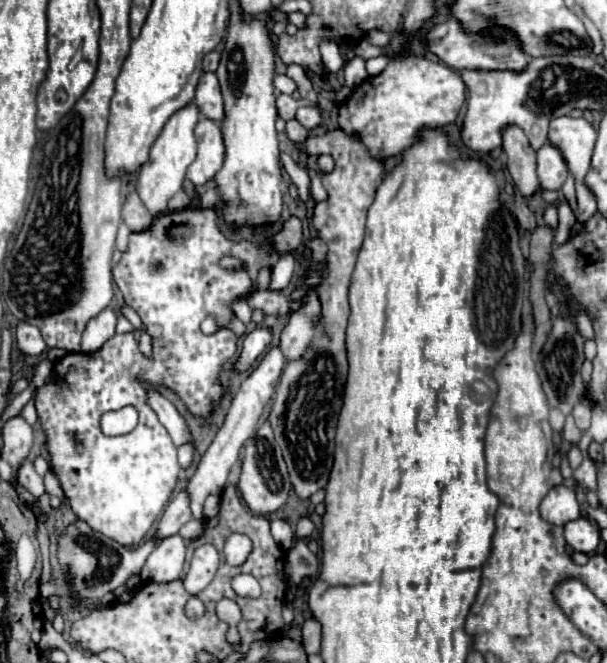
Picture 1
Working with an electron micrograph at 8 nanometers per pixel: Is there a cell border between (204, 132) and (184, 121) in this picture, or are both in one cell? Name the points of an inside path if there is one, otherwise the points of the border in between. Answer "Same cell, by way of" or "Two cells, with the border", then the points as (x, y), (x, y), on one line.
Two cells, with the border (186, 180), (187, 169), (195, 160), (197, 154), (194, 128), (201, 117)

